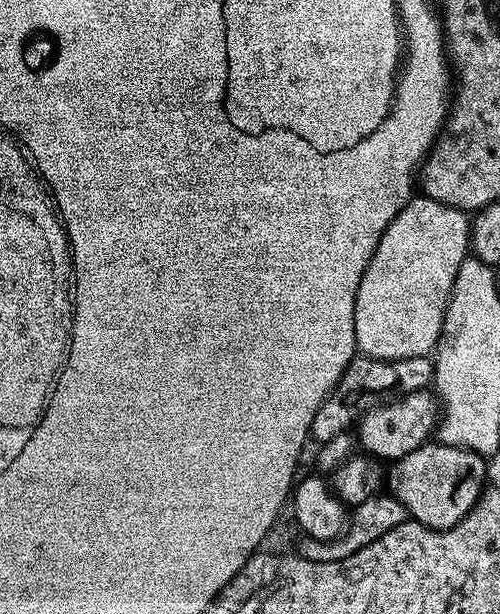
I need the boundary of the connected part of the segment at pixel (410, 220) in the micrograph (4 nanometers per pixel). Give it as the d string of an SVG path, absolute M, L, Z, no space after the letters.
M424 194L410 199L409 205L394 218L391 226L387 226L362 276L355 298L354 334L351 337L356 344L356 351L376 360L429 356L441 338L445 311L453 294L453 283L459 274L459 266L466 263L470 252L471 220L466 213L430 200Z

